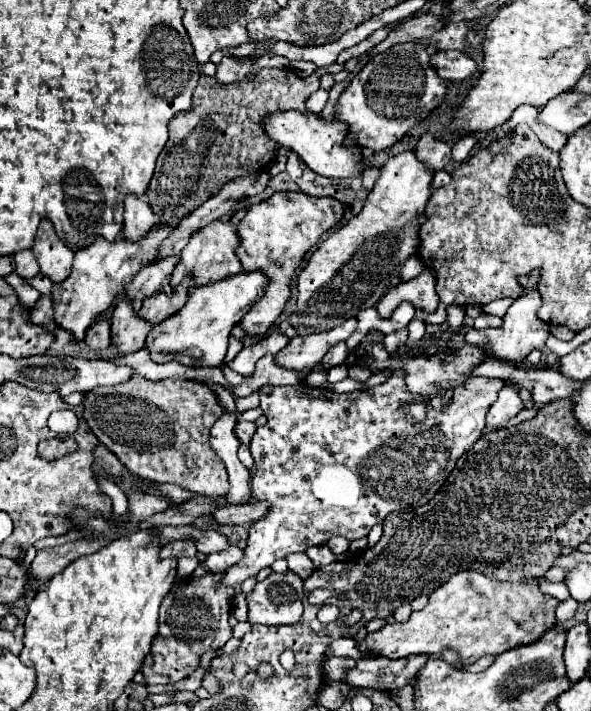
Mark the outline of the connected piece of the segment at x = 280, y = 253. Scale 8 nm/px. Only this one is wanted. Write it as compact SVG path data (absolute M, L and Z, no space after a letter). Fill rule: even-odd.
M275 193L273 197L251 205L247 215L237 225L239 247L237 257L243 271L261 271L267 275L269 285L261 301L257 301L249 313L241 319L241 327L247 335L265 335L273 321L283 313L291 293L291 279L303 261L305 253L319 241L319 237L337 225L343 217L343 205L331 197L309 197L305 193Z

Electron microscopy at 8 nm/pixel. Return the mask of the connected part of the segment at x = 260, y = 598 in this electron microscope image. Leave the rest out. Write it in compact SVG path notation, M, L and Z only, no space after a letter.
M293 571L271 573L247 595L251 625L293 625L303 615L303 581Z

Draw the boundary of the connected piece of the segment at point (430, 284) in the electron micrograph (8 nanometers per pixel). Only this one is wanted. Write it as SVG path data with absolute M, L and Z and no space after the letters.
M425 267L421 275L389 289L387 295L377 303L381 317L385 317L385 319L391 317L391 313L397 309L397 305L401 301L411 301L415 305L415 309L423 309L427 313L435 311L437 309L437 293L435 293L433 271L429 271Z

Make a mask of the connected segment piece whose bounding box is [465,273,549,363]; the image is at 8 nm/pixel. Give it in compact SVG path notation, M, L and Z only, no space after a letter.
M531 273L529 277L519 277L525 293L513 301L513 305L509 307L505 319L503 319L503 327L495 329L495 331L489 331L489 329L483 329L483 331L477 331L477 329L471 329L467 335L465 335L465 341L471 343L471 345L477 345L479 349L483 349L485 353L493 353L495 359L501 359L501 361L509 361L509 363L521 363L533 349L545 349L545 341L549 337L549 325L545 325L539 317L537 317L537 309L541 307L541 295L537 295L537 277L539 273Z

